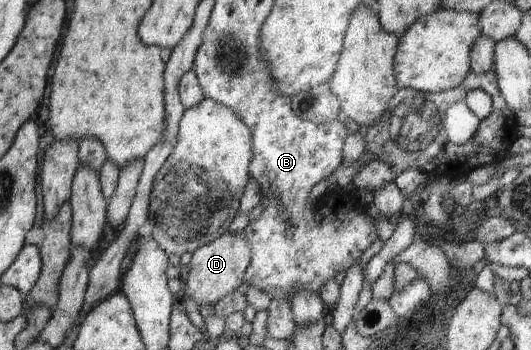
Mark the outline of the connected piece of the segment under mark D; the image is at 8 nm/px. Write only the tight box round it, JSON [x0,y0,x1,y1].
[183,231,251,307]

